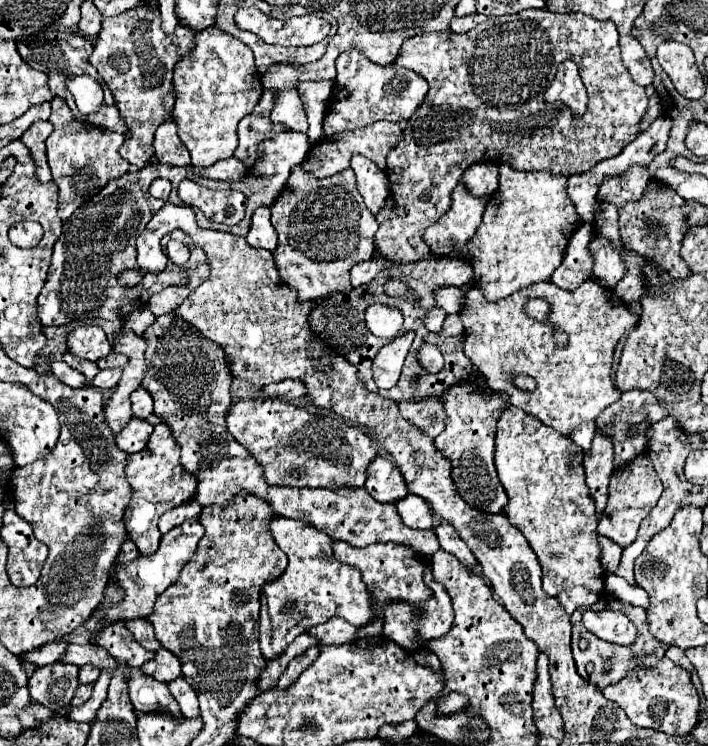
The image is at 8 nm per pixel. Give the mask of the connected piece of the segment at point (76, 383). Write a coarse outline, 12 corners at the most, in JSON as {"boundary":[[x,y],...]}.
{"boundary":[[62,360],[52,362],[52,374],[70,388],[80,388],[86,378]]}

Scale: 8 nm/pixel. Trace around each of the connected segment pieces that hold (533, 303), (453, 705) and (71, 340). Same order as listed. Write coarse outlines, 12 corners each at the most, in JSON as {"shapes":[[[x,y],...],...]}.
{"shapes":[[[530,300],[526,312],[538,320],[546,320],[548,304]],[[458,692],[436,700],[438,716],[468,708],[468,698]],[[100,326],[68,334],[68,350],[98,362],[112,352]]]}

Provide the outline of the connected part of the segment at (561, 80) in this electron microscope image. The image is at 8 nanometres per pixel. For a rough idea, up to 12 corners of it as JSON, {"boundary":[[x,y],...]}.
{"boundary":[[574,62],[558,64],[544,102],[562,102],[578,118],[588,94]]}

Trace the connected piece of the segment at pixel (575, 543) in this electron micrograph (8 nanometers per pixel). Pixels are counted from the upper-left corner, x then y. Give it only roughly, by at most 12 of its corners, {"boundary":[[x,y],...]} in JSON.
{"boundary":[[506,406],[494,464],[548,596],[602,592],[582,448]]}

